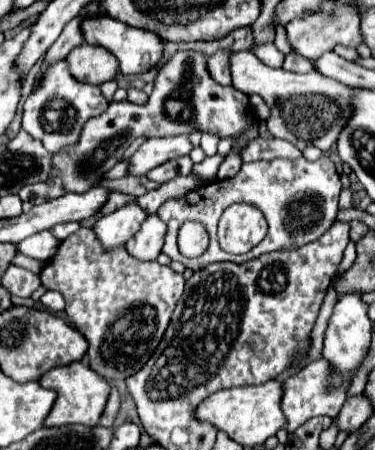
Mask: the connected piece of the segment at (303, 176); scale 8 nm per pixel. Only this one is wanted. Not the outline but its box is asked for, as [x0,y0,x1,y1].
[158,156,342,272]

